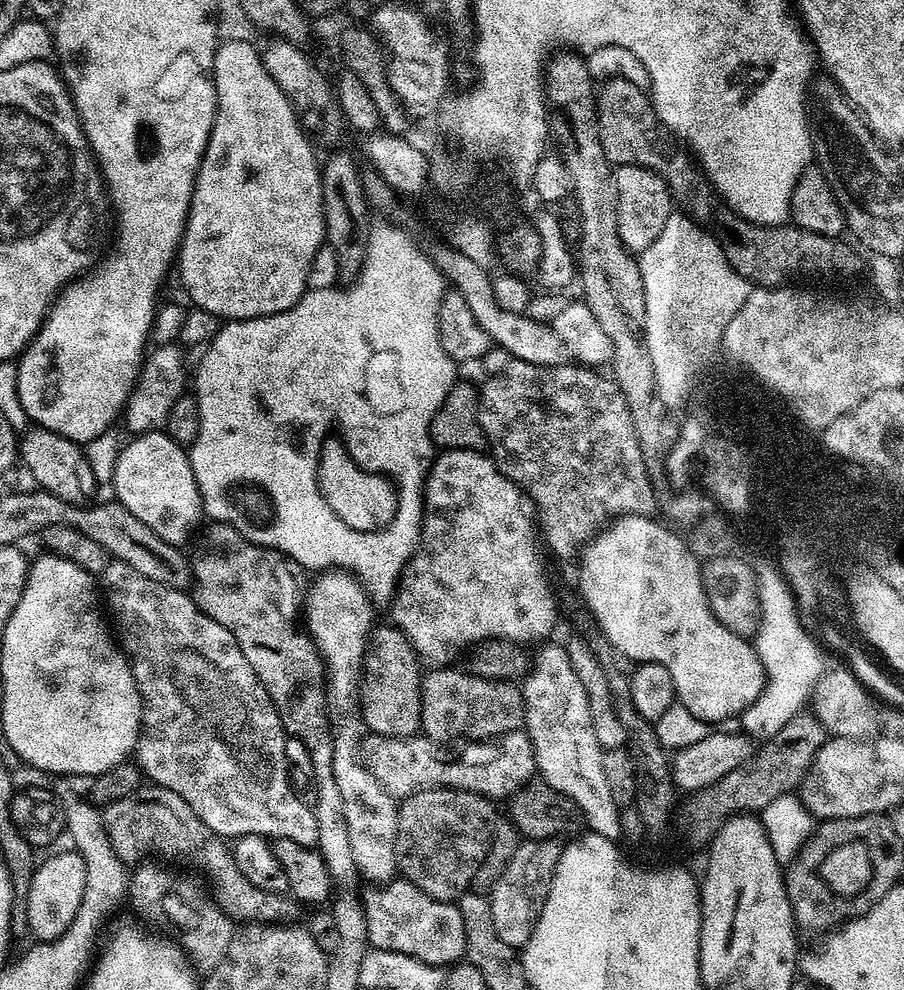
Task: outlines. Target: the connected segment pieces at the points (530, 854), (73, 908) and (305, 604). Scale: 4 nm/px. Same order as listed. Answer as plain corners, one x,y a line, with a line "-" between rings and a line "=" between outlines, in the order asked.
524,840
518,850
514,850
514,858
510,858
510,866
506,866
502,878
498,878
496,885
490,889
490,914
494,914
494,930
498,930
498,938
502,938
506,946
520,950
530,938
542,914
550,882
558,866
560,849
561,845
556,840
=
69,850
44,859
37,865
32,875
27,895
27,924
29,935
39,943
55,941
69,929
85,893
88,867
79,852
=
324,570
317,576
320,577
309,588
307,585
302,600
302,616
305,621
308,619
306,631
324,660
329,705
333,709
352,708
355,704
357,707
364,651
374,627
372,598
350,572

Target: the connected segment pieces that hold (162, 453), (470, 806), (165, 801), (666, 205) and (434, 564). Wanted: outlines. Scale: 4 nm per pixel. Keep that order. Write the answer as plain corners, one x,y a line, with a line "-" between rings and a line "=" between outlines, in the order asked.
164,431
135,435
119,449
113,473
115,499
163,541
180,546
204,516
204,494
194,478
187,449
=
426,788
412,796
403,797
398,804
396,831
396,867
399,875
418,886
436,900
455,901
469,891
474,874
486,858
492,841
492,830
498,823
497,805
487,796
461,788
=
146,784
134,794
118,798
101,809
101,820
111,848
125,864
143,861
151,846
164,856
182,856
192,860
212,878
214,902
236,922
279,924
297,919
298,904
291,895
270,894
251,885
234,862
229,845
208,826
180,794
160,785
=
640,164
615,165
612,177
616,187
616,217
618,218
618,238
632,254
645,252
662,234
662,226
666,226
666,218
674,211
672,191
668,189
660,173
653,168
643,168
=
450,449
441,451
433,459
432,466
428,469
428,479
424,482
424,517
420,519
420,540
416,544
414,554
408,560
408,565
400,575
396,585
396,594
390,605
391,623
411,642
417,657
425,665
451,665
455,661
452,659
463,648
471,649
484,640
511,640
514,644
529,646
528,644
534,643
535,640
544,642
549,639
547,636
551,634
552,627
556,624
556,596
552,593
552,580
548,577
547,566
544,565
545,553
542,551
542,544
538,539
537,532
538,517
532,500
510,478
506,478
506,474
500,472
500,468
491,455
474,449

